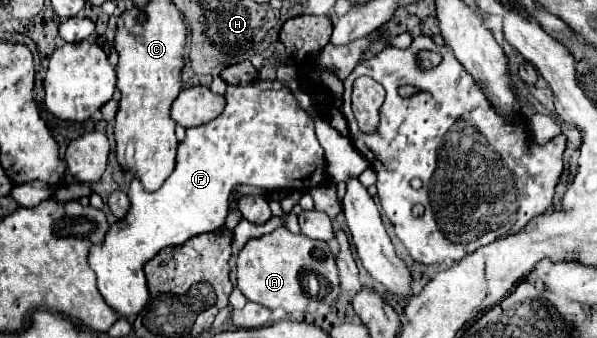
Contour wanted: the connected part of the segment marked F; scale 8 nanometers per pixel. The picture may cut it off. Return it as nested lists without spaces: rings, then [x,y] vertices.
[[[258,80],[248,86],[228,86],[224,112],[198,128],[186,128],[186,140],[178,144],[176,168],[156,192],[142,190],[138,178],[130,182],[130,212],[126,218],[110,226],[110,234],[102,246],[92,246],[90,268],[98,276],[98,290],[106,302],[124,318],[138,314],[148,302],[148,288],[144,276],[146,260],[154,258],[162,248],[186,242],[190,236],[212,232],[224,226],[228,214],[228,198],[236,184],[258,186],[262,190],[288,190],[296,180],[306,180],[314,176],[314,186],[324,182],[326,176],[326,156],[314,134],[314,118],[296,102],[290,88],[280,82]]]

